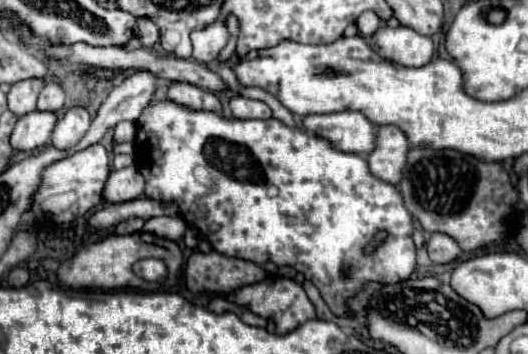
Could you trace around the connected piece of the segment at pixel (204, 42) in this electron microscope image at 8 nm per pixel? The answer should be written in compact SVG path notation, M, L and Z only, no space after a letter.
M216 20L214 24L194 32L194 36L192 36L192 44L194 44L192 58L202 62L202 64L212 62L218 56L218 52L226 46L228 38L230 36L228 36L228 30L226 30L222 20Z

